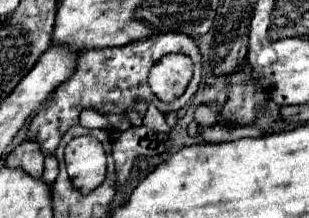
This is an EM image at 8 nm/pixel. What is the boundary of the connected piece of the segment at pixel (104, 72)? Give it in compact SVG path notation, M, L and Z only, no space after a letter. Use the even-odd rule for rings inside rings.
M171 32L169 34L151 34L149 38L135 40L125 46L83 50L77 56L75 74L71 74L71 78L67 78L63 84L57 86L57 90L51 94L51 98L39 108L39 112L31 120L27 138L37 140L45 154L53 154L61 136L69 130L69 126L77 124L79 112L83 108L95 108L103 114L107 114L107 112L123 114L127 108L133 108L143 116L147 112L147 106L155 104L161 112L173 112L187 104L187 100L197 92L199 82L201 82L201 54L199 54L195 40L189 38L187 34L171 34ZM169 52L183 52L183 54L191 56L193 64L195 64L195 76L193 76L193 82L189 84L189 90L185 90L183 96L179 96L171 104L157 104L157 96L149 90L147 74L149 74L149 68L163 54L169 54ZM137 94L141 94L141 98L137 98Z

